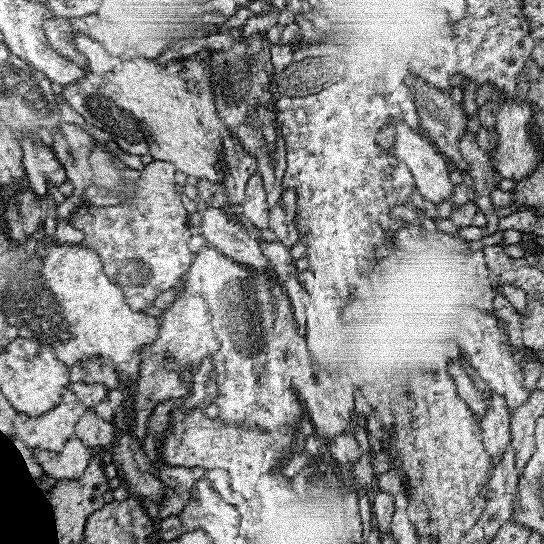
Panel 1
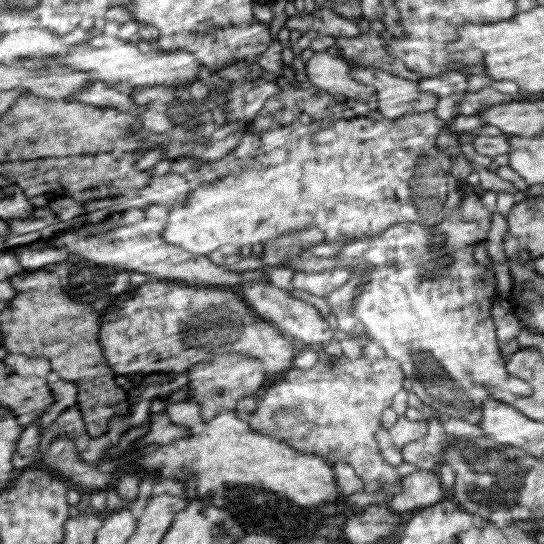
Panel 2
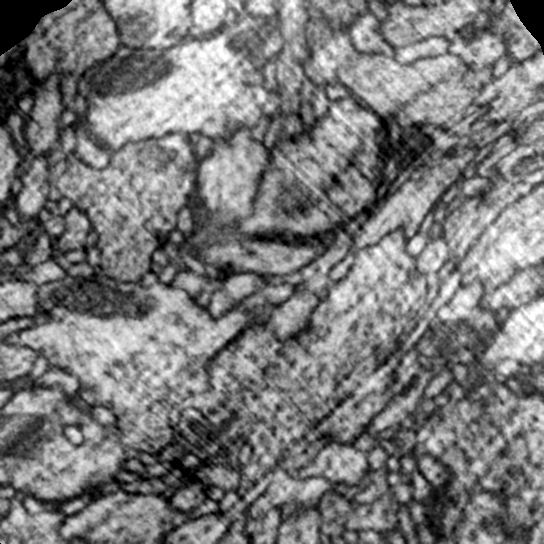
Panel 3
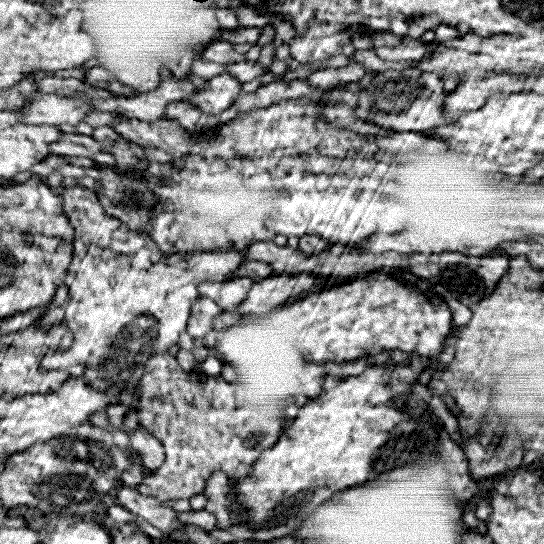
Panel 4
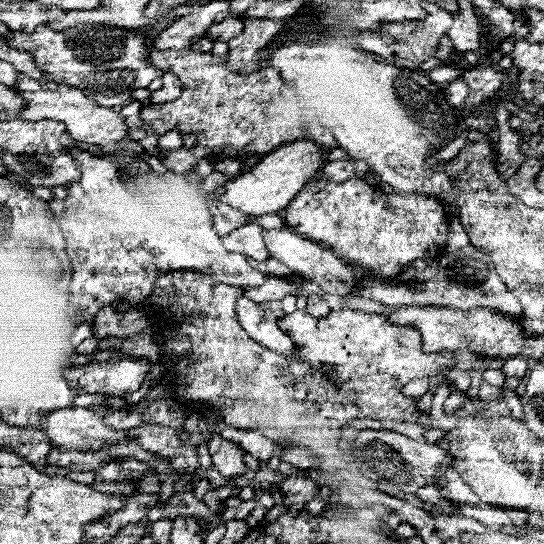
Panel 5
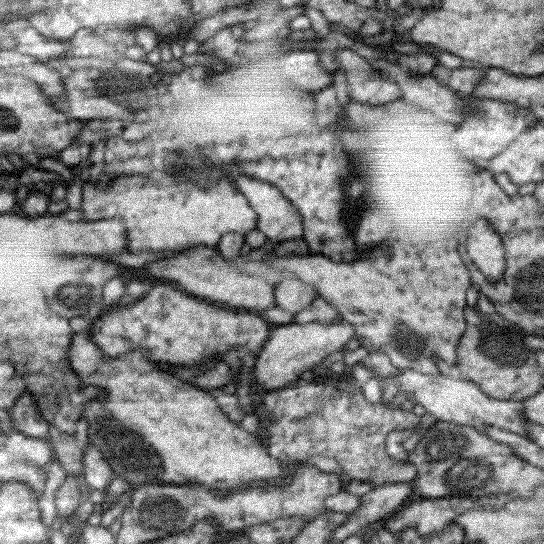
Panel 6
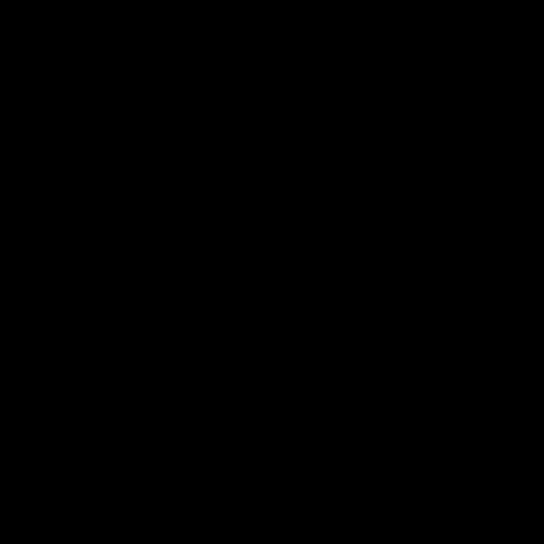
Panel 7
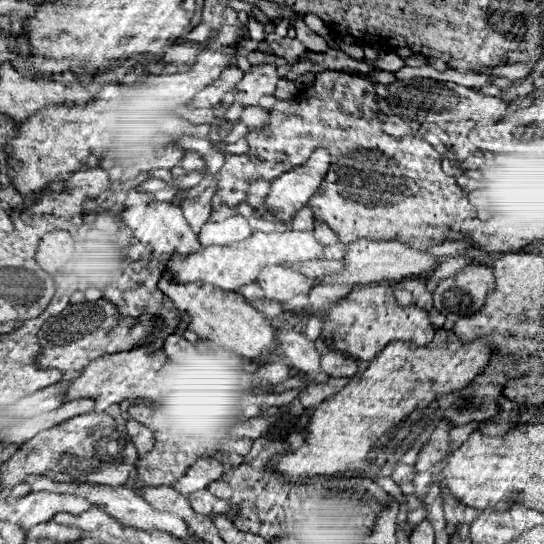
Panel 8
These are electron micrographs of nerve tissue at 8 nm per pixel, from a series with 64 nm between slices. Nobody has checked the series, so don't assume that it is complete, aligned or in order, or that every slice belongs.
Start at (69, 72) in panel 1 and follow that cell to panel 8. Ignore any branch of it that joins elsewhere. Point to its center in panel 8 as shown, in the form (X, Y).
(112, 378)

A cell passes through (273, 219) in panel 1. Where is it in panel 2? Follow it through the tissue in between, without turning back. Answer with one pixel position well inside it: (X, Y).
(285, 245)

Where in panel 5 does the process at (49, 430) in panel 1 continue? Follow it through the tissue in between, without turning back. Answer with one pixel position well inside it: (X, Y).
(407, 44)

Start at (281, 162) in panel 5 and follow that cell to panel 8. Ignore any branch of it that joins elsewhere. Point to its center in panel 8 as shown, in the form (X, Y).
(225, 320)

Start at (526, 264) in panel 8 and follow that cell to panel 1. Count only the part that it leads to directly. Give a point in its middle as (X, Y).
(262, 510)

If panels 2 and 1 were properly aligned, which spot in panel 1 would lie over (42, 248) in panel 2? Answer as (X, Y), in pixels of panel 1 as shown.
(363, 526)

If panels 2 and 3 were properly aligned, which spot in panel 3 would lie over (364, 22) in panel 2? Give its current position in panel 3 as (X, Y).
(341, 537)

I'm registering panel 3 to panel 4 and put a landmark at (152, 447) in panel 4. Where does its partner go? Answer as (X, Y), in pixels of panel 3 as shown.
(81, 222)

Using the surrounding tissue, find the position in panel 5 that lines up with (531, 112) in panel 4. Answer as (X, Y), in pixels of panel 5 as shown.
(508, 475)

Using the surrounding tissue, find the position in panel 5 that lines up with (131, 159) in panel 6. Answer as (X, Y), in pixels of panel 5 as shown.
(406, 403)

